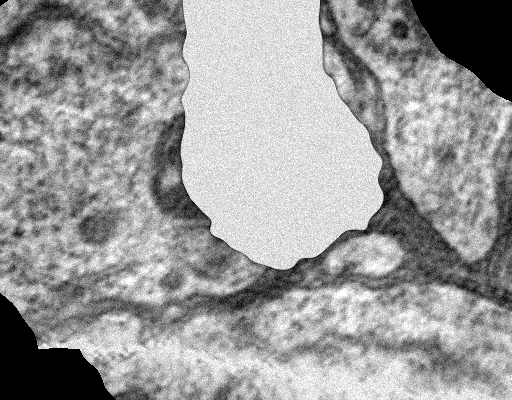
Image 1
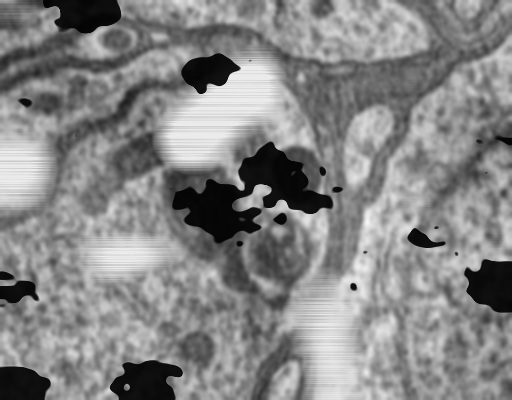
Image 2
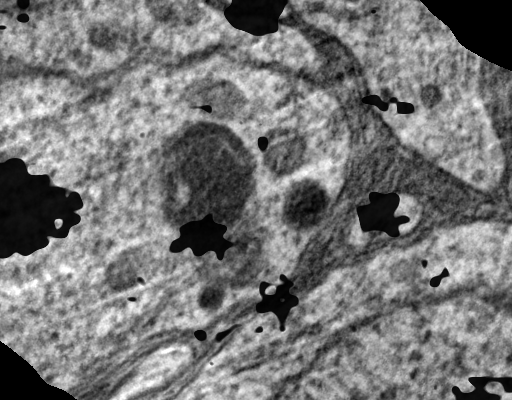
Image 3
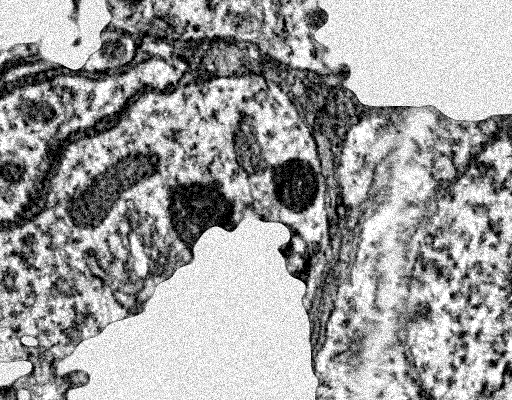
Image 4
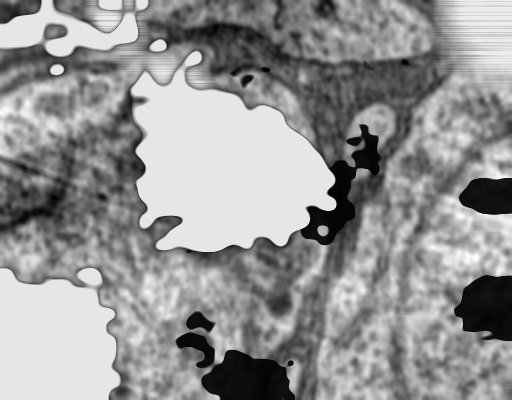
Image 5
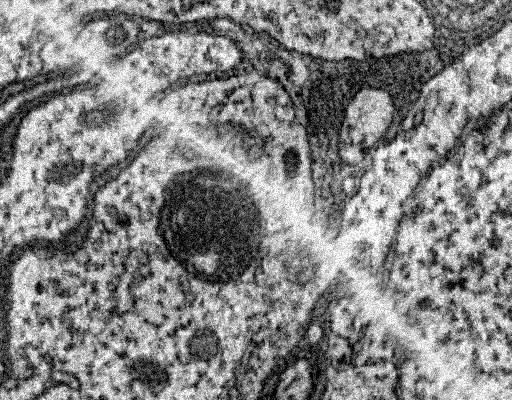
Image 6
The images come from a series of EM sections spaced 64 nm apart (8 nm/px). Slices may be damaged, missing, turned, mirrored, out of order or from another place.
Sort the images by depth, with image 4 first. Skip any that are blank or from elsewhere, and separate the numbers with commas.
4, 2, 5, 3, 1, 6

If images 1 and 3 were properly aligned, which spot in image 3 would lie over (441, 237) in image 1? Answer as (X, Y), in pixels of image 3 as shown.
(454, 178)

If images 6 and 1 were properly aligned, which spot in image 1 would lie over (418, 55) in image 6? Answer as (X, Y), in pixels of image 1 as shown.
(455, 261)

